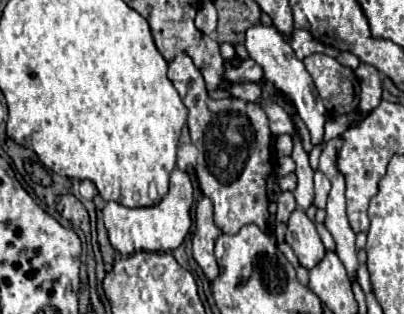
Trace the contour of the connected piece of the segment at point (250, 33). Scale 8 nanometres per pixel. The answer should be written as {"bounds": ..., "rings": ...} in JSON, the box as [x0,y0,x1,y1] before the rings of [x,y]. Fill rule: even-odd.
{"bounds":[245,25,327,145],"rings":[[[253,25],[247,29],[247,41],[245,47],[249,51],[249,57],[259,63],[265,71],[265,79],[271,81],[279,91],[283,91],[295,105],[299,117],[303,119],[303,123],[309,129],[311,135],[311,143],[313,145],[321,145],[323,143],[323,125],[327,121],[327,109],[323,107],[323,101],[319,99],[319,93],[315,91],[313,79],[311,75],[307,75],[307,69],[303,67],[303,61],[299,61],[291,49],[291,45],[283,39],[283,35],[273,27],[273,25]]]}

